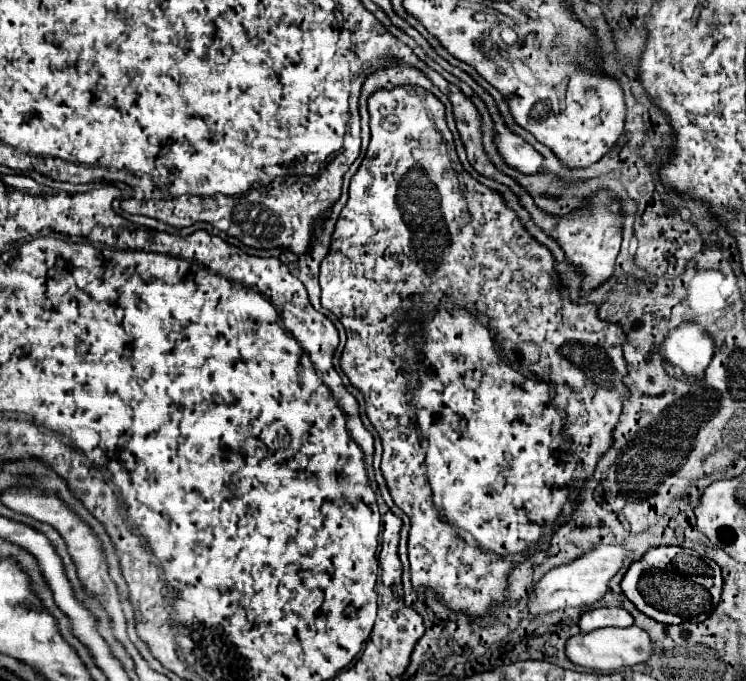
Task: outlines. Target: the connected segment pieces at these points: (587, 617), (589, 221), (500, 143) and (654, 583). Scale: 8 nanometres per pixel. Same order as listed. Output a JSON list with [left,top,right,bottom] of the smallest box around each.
[[579,607,633,633],[527,191,623,297],[489,109,543,175],[621,547,721,625]]

